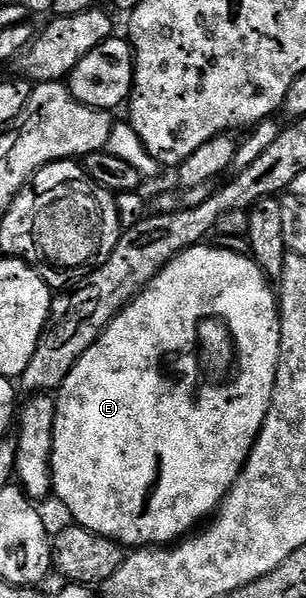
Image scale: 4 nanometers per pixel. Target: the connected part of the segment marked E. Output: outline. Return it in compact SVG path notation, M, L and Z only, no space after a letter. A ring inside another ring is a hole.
M202 243L179 254L165 266L149 288L142 289L113 318L101 338L77 360L77 366L67 375L61 388L56 390L53 493L69 508L69 513L73 516L70 518L84 529L117 541L122 547L165 547L192 534L206 518L216 513L235 479L239 479L271 407L281 346L278 294L269 290L270 278L256 265L252 256L242 253L220 247L212 249L209 243Z

